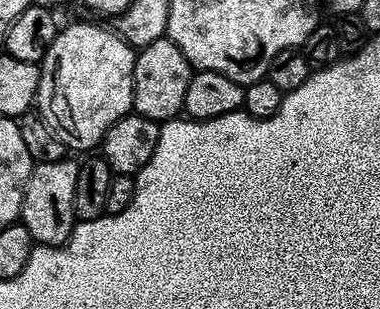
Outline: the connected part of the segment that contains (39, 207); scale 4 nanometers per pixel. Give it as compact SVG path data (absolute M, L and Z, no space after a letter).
M69 156L52 163L37 162L31 168L22 192L20 224L28 227L35 245L63 245L70 238L76 224L74 196L79 162Z

